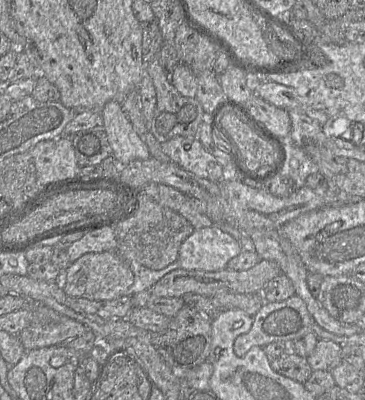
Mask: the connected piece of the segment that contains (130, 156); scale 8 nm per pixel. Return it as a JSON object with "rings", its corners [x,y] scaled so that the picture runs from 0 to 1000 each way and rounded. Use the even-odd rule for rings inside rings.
{"rings":[[[304,250],[277,275],[282,325],[312,390],[337,413],[411,395],[405,368],[367,328],[326,255]]]}

